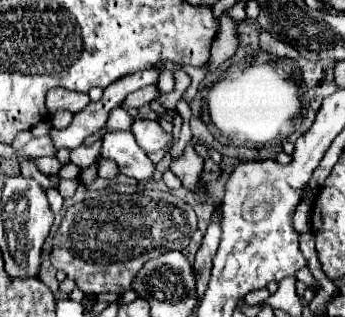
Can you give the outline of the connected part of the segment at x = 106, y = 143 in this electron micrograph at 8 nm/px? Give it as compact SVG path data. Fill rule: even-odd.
M110 131L102 139L100 155L96 159L95 165L100 159L110 159L118 165L118 169L134 177L136 181L150 179L154 173L154 163L148 159L148 155L138 147L134 135L130 131Z

